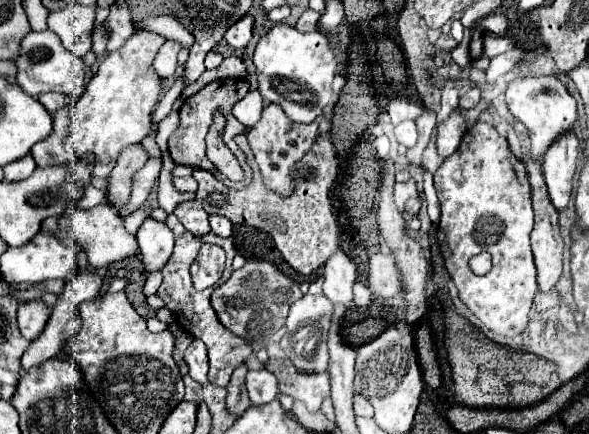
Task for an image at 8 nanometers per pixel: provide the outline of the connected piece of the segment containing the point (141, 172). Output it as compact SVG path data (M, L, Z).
M148 159L146 165L136 171L136 175L132 179L134 181L134 189L132 189L132 195L130 195L130 203L124 209L126 215L136 211L146 201L150 189L154 187L154 181L160 175L160 169L162 169L162 159Z

